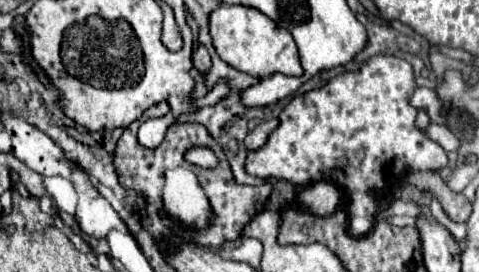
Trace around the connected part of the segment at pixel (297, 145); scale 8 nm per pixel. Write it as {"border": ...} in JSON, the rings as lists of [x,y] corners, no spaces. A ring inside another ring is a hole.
{"border":[[[371,57],[371,59],[363,61],[357,71],[343,71],[341,75],[333,77],[331,81],[327,81],[321,89],[311,89],[311,91],[303,93],[303,95],[293,97],[293,99],[283,107],[283,111],[279,113],[279,127],[269,135],[267,143],[265,143],[261,149],[257,149],[257,151],[249,151],[249,155],[247,155],[247,159],[245,159],[245,171],[247,171],[249,175],[259,177],[259,179],[273,177],[273,179],[289,181],[289,183],[293,183],[297,189],[305,189],[305,187],[309,187],[309,185],[313,185],[313,183],[319,183],[319,181],[333,181],[333,183],[341,189],[341,193],[349,199],[349,203],[347,203],[349,231],[351,231],[351,235],[361,237],[361,235],[369,233],[371,227],[375,225],[375,217],[377,217],[377,211],[379,211],[379,199],[377,199],[379,193],[383,193],[389,185],[397,183],[397,181],[403,177],[403,173],[407,173],[407,169],[415,169],[415,171],[441,171],[441,169],[445,169],[447,163],[449,163],[447,151],[445,151],[439,143],[435,143],[435,141],[427,135],[427,131],[423,131],[423,129],[419,129],[419,127],[415,125],[415,117],[417,117],[417,113],[419,113],[419,111],[411,105],[411,95],[413,95],[415,89],[417,89],[415,73],[413,73],[413,67],[411,67],[407,61],[403,61],[403,59],[399,59],[399,57]]]}

